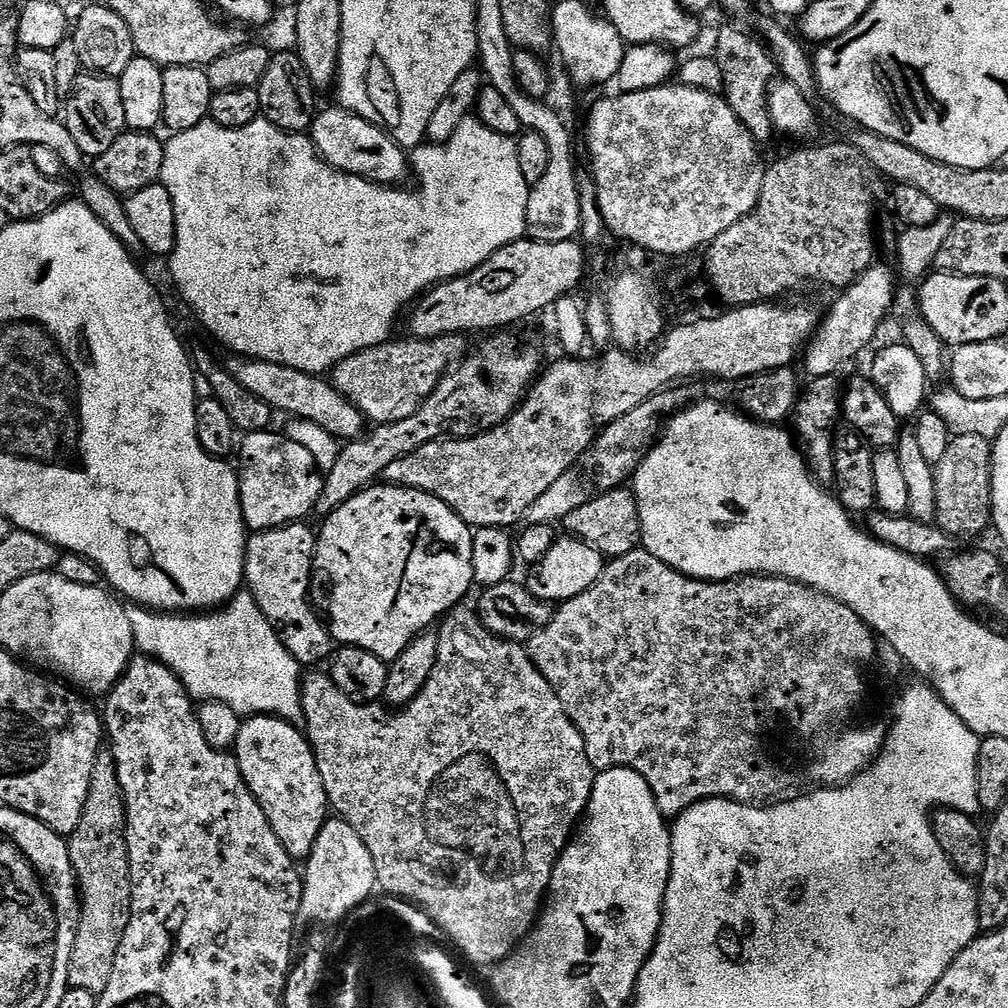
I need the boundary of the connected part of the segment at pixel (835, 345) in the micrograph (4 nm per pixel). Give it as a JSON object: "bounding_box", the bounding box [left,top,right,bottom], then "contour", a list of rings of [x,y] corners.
{"bounding_box":[802,262,895,377],"contour":[[[878,262],[839,295],[841,297],[833,304],[825,320],[823,317],[805,347],[802,361],[804,360],[809,377],[833,377],[832,374],[840,371],[869,346],[882,320],[893,309],[895,288],[891,268]]]}

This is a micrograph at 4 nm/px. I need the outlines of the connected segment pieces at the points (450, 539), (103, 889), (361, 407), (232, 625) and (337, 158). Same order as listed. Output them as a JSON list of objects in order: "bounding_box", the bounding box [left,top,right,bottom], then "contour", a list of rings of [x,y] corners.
[{"bounding_box":[315,486,474,662],"contour":[[[373,486],[365,488],[354,498],[350,498],[338,510],[331,512],[329,516],[323,517],[321,528],[318,528],[316,537],[315,559],[328,571],[332,579],[332,624],[330,623],[330,636],[337,645],[361,648],[385,662],[391,662],[410,646],[410,642],[417,636],[427,633],[432,623],[435,625],[441,618],[447,617],[448,612],[468,591],[474,588],[472,573],[472,540],[473,529],[465,524],[464,519],[454,511],[444,500],[439,500],[430,492],[422,492],[419,488],[390,486],[392,488],[380,488]]]},{"bounding_box":[66,754,132,993],"contour":[[[102,754],[96,759],[82,818],[67,837],[66,845],[72,871],[76,873],[81,903],[79,920],[84,923],[84,927],[76,929],[74,950],[70,954],[68,967],[68,987],[95,993],[99,988],[110,986],[108,976],[114,974],[112,960],[118,954],[132,907],[126,805],[111,755]]]},{"bounding_box":[334,335,470,425],"contour":[[[463,335],[443,340],[407,339],[393,339],[362,350],[341,360],[334,369],[334,383],[340,393],[360,411],[361,417],[368,419],[369,416],[373,425],[394,424],[410,418],[423,406],[449,369],[470,352]]]},{"bounding_box":[131,595,304,722],"contour":[[[237,595],[223,610],[216,610],[211,614],[192,614],[189,615],[192,616],[189,620],[180,620],[177,624],[177,617],[172,614],[161,614],[156,610],[136,611],[140,612],[131,613],[135,647],[150,652],[159,663],[167,664],[176,673],[180,683],[188,689],[189,696],[201,696],[200,700],[204,702],[224,703],[242,718],[267,714],[296,722],[304,716],[302,677],[300,678],[302,665],[289,654],[279,633],[264,616],[253,595]]]},{"bounding_box":[310,106,410,186],"contour":[[[343,106],[328,108],[319,113],[312,122],[310,139],[316,151],[333,168],[350,176],[362,176],[365,180],[385,186],[396,186],[404,175],[409,175],[410,160],[405,149],[401,148],[381,125],[372,124]]]}]

